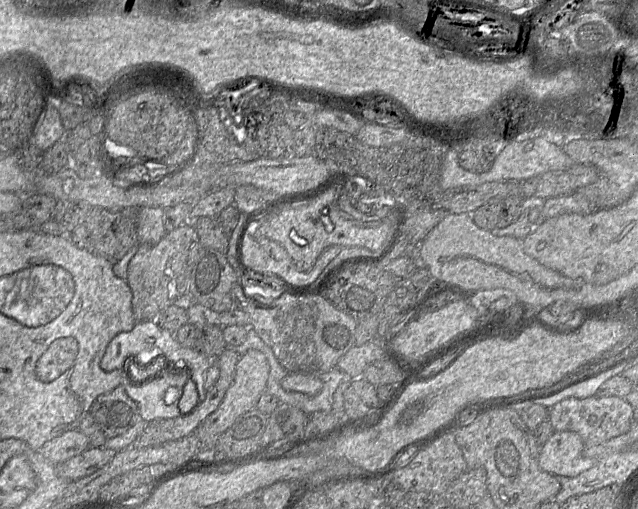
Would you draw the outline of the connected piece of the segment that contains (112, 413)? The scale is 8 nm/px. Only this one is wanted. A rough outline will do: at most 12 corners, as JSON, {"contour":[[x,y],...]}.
{"contour":[[121,385],[97,397],[89,414],[106,439],[141,419]]}

